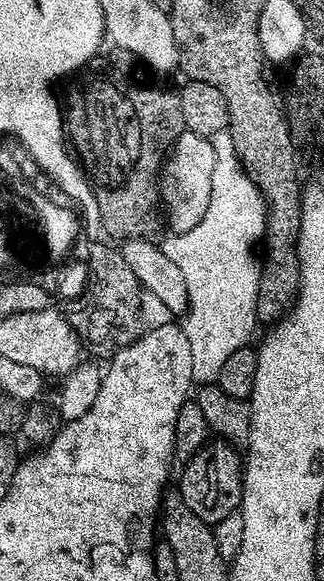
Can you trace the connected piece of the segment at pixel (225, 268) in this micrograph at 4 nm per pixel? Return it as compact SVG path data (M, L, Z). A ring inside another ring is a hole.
M219 128L216 131L216 134L210 135L215 159L213 160L213 196L209 196L209 208L201 224L197 224L197 228L189 228L189 232L184 234L172 233L164 237L161 242L165 256L169 256L169 260L173 260L177 268L181 268L181 272L185 272L189 300L182 328L185 336L189 336L189 352L195 354L193 364L197 368L203 366L203 354L200 353L202 346L207 354L226 356L237 352L237 348L246 346L252 341L251 333L254 332L255 326L257 327L255 309L261 265L256 250L264 241L267 232L267 205L263 199L263 193L247 175L240 161L240 154L235 150L230 129Z

